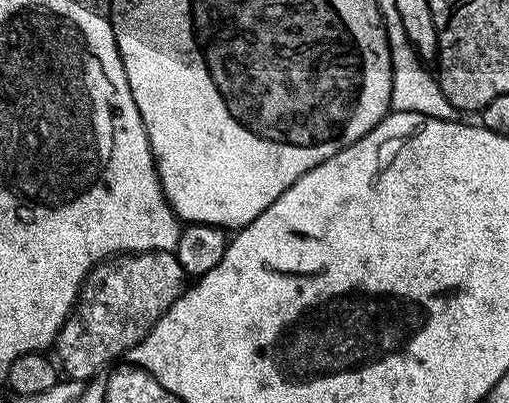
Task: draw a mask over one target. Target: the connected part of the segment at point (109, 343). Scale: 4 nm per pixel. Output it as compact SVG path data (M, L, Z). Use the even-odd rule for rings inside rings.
M174 252L125 253L108 257L96 265L91 274L83 280L75 307L55 336L53 353L62 372L70 380L84 383L90 381L96 373L102 373L123 354L129 352L134 345L141 343L145 335L149 335L149 331L159 322L161 315L165 315L169 307L173 307L173 303L181 296L184 288L185 274Z

